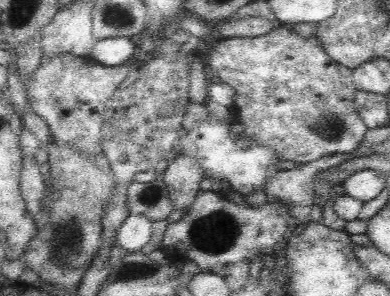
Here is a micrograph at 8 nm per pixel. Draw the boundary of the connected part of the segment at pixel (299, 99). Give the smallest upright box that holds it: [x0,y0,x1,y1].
[206,23,368,165]

